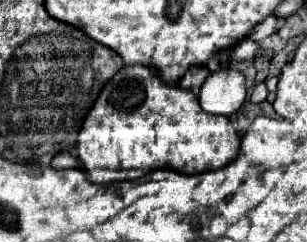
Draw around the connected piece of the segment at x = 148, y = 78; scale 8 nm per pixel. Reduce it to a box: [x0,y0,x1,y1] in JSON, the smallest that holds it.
[77,65,241,185]

